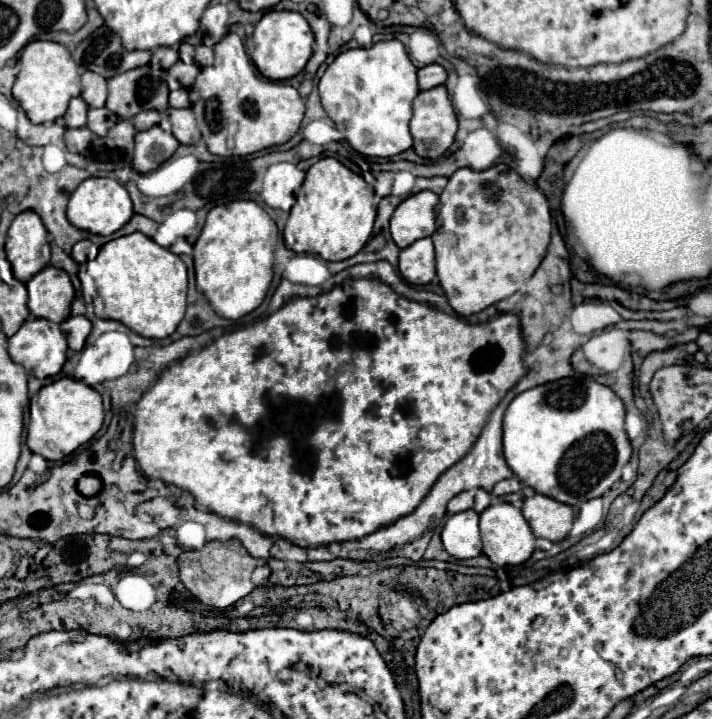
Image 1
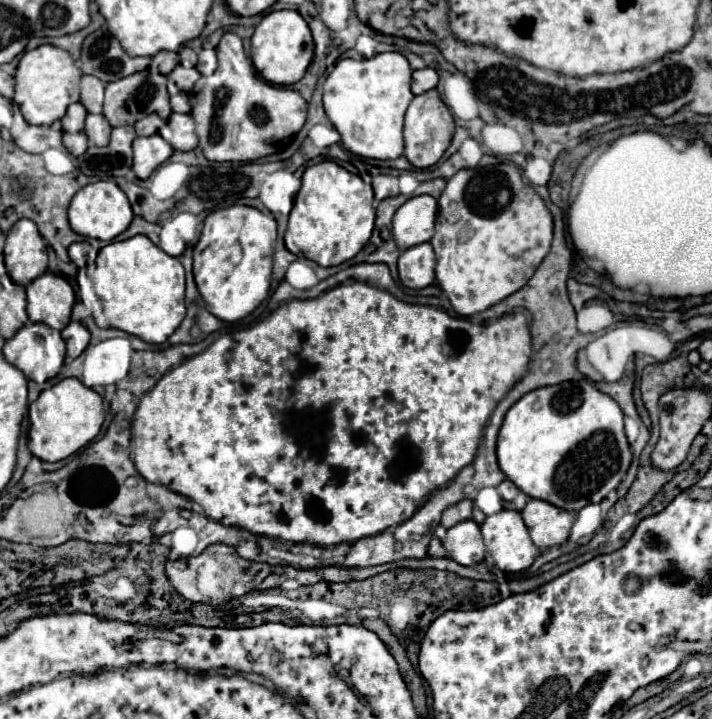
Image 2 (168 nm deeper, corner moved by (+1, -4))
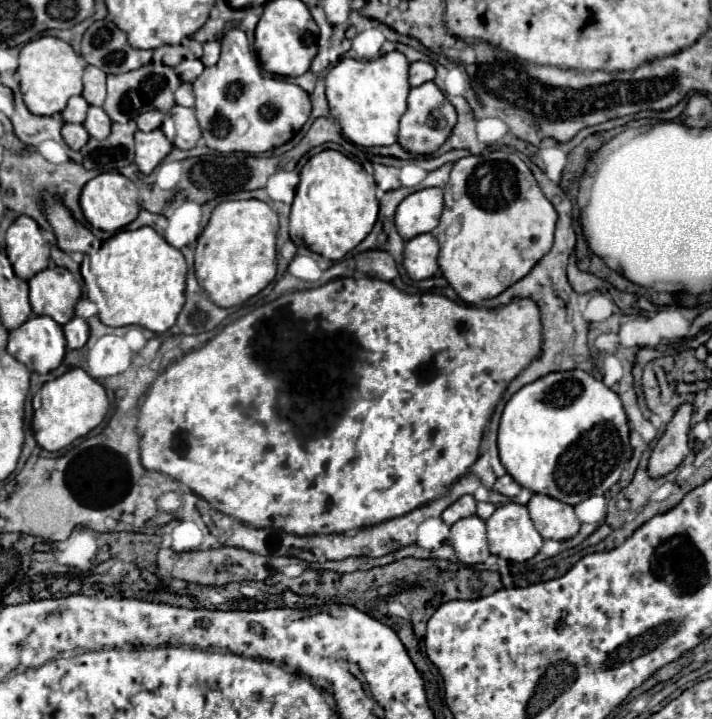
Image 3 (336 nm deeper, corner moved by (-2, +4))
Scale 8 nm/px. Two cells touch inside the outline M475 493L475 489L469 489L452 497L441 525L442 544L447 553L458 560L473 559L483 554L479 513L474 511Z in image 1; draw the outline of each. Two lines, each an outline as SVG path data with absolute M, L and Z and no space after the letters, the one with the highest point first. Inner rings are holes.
M469 489L469 491L460 492L450 499L447 504L446 516L455 515L460 511L468 511L468 509L474 508L475 504L475 489Z
M474 508L446 516L441 525L441 540L447 553L458 560L483 554L479 530L479 513Z

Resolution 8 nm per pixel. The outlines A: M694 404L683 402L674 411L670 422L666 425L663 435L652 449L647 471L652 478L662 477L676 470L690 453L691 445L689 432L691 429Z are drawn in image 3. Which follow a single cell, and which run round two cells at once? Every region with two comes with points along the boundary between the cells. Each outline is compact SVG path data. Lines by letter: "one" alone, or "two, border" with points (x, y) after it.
A: one

